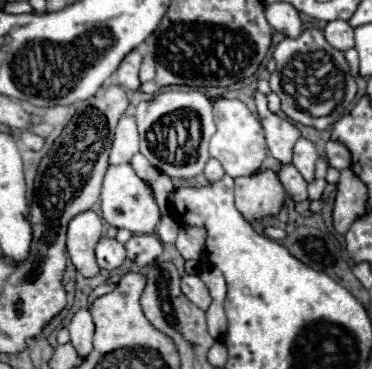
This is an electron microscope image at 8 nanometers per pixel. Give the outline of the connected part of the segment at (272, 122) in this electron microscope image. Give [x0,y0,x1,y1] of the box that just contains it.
[255,90,301,164]

